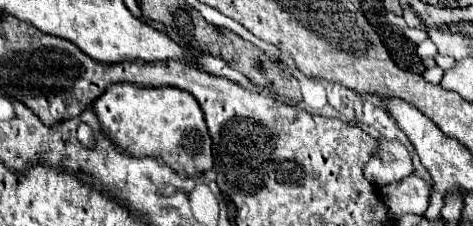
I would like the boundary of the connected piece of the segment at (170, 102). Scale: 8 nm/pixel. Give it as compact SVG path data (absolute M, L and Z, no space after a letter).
M111 83L91 105L107 139L133 157L161 157L183 177L199 177L213 167L211 135L195 97L177 87Z

